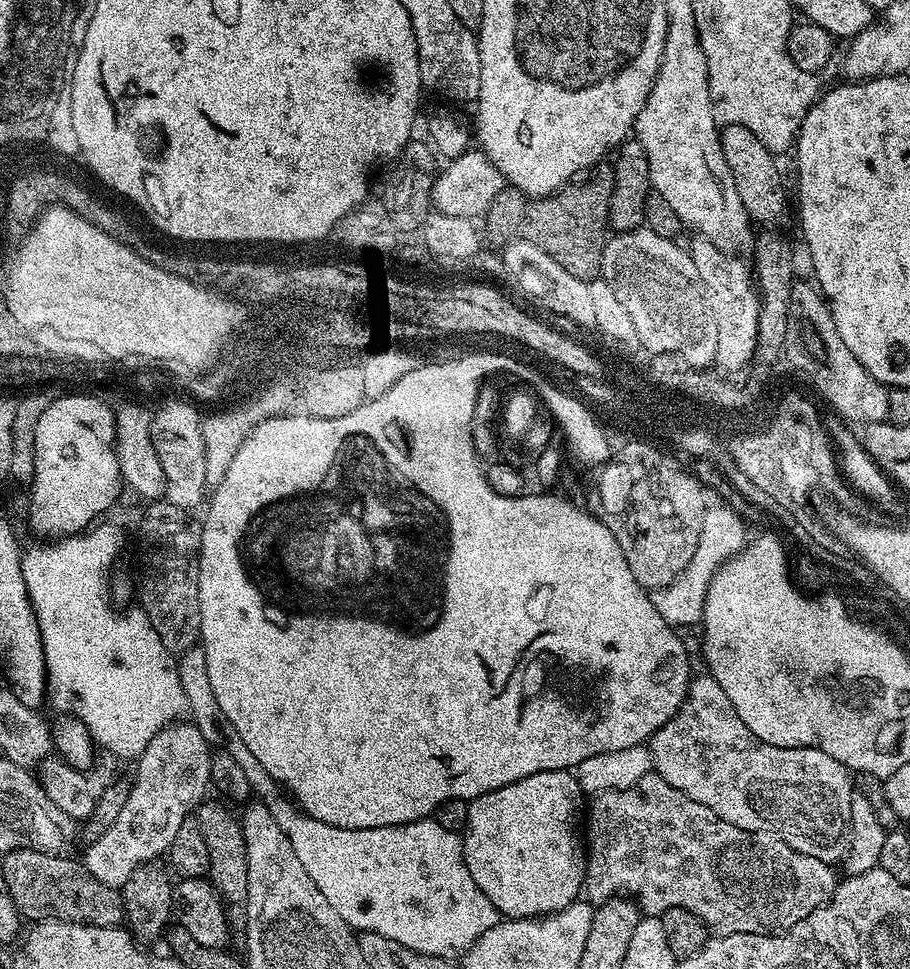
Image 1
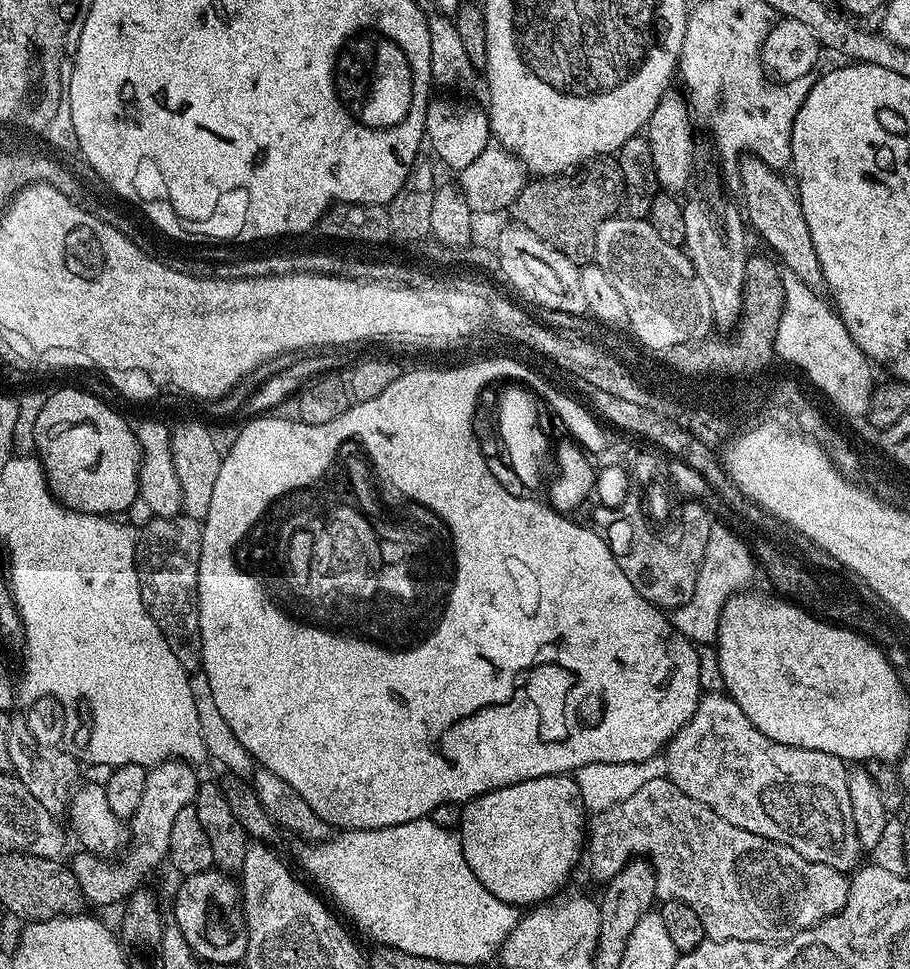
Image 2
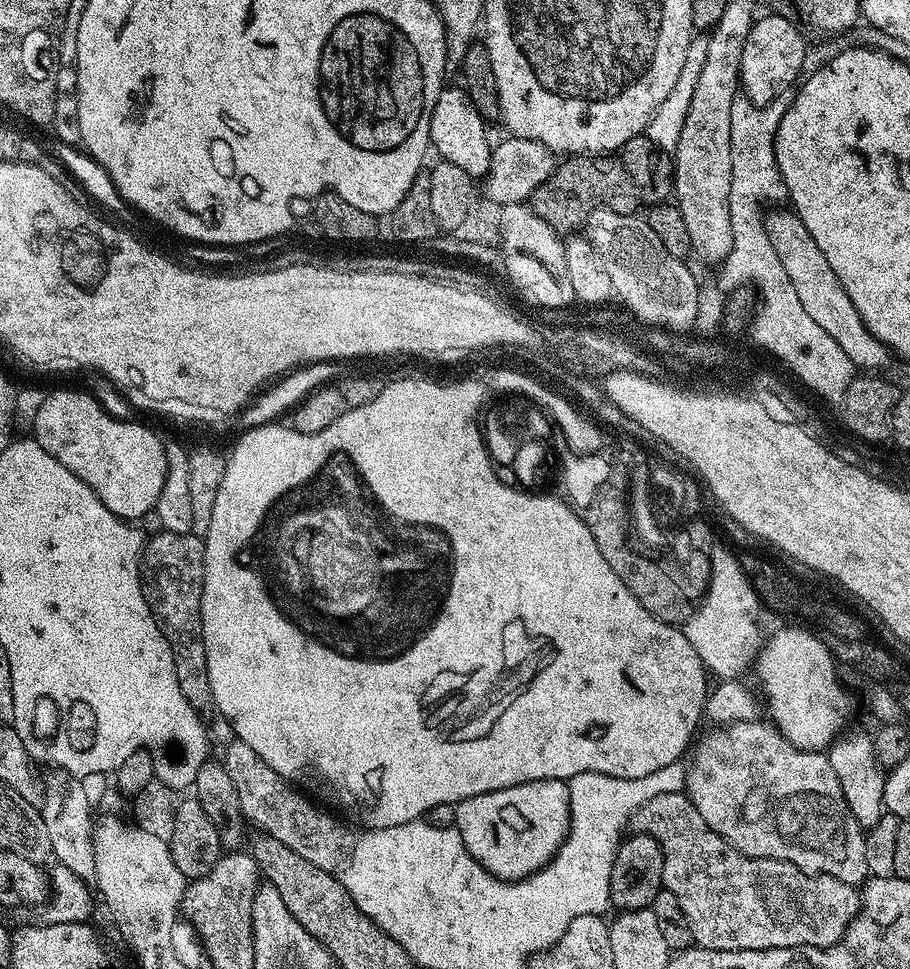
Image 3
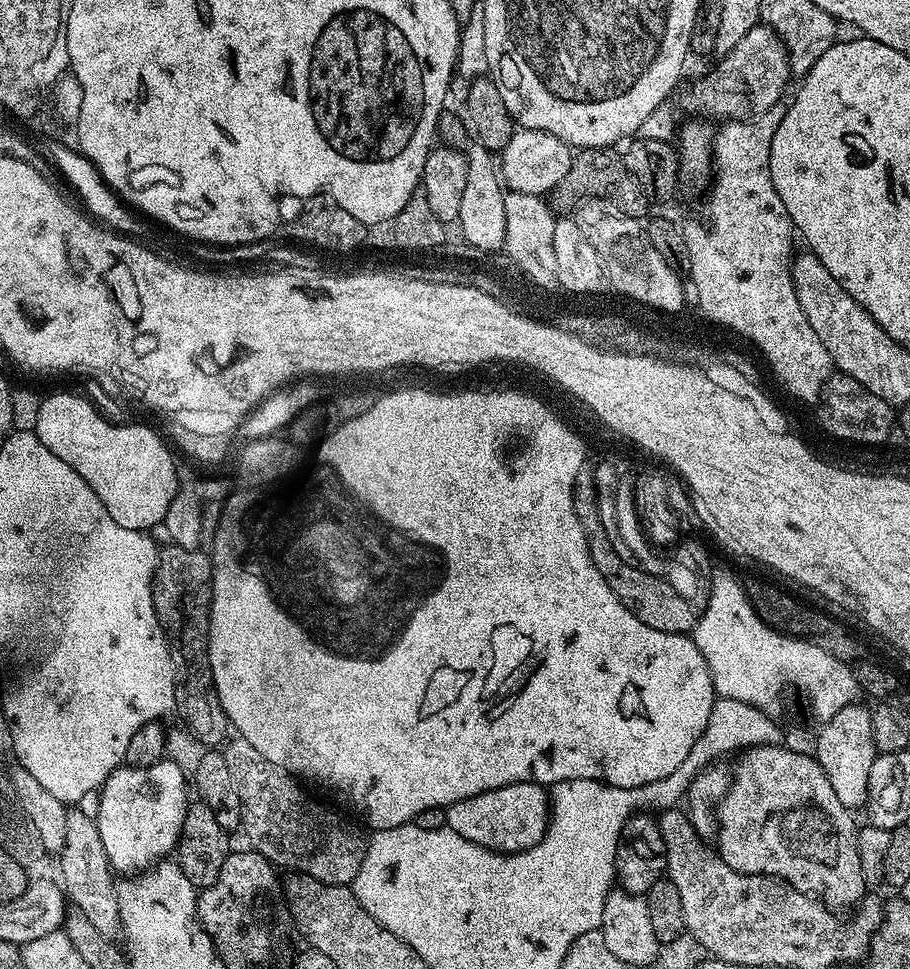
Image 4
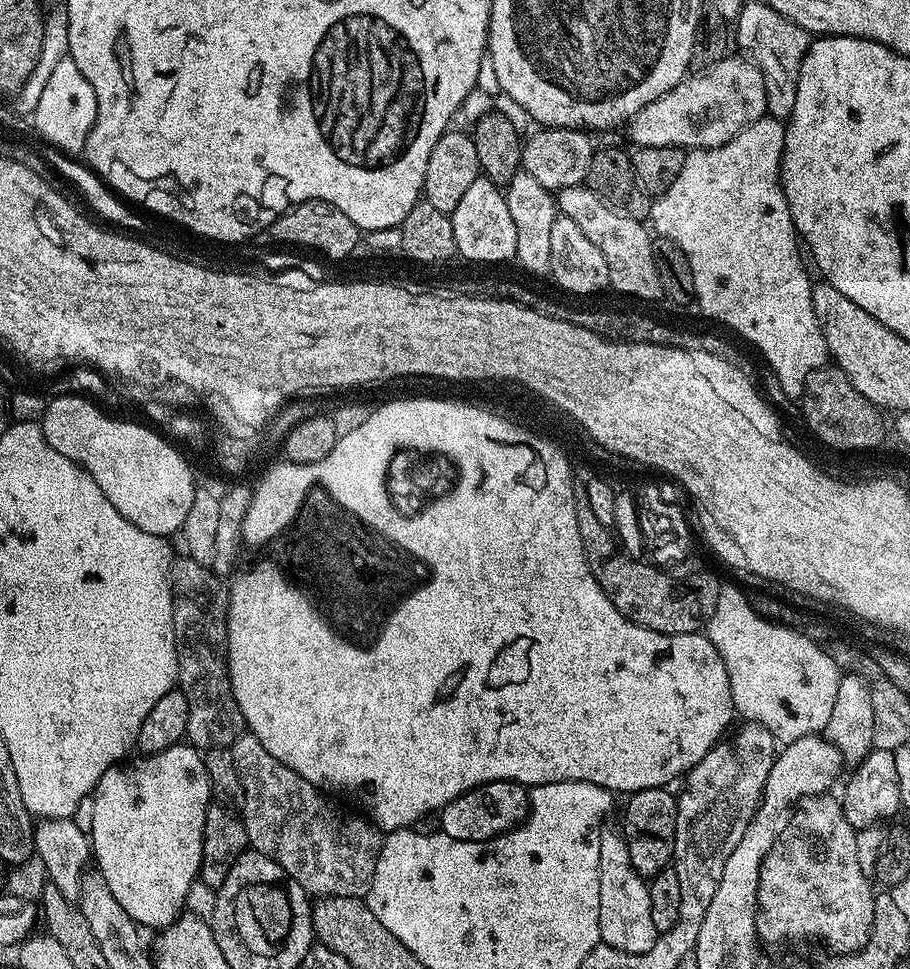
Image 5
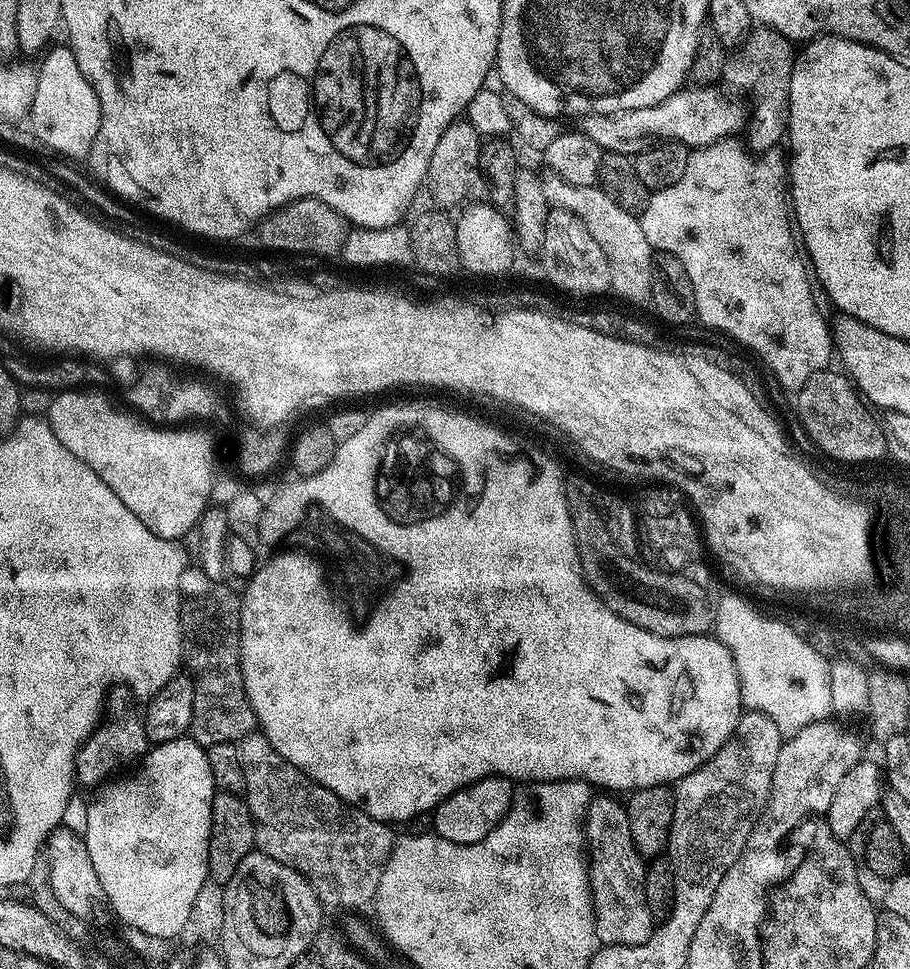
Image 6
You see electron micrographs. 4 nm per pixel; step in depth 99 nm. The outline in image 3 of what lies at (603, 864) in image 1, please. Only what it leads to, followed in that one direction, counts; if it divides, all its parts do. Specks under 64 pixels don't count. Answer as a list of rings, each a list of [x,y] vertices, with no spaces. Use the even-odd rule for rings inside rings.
[[[684,792],[658,794],[658,798],[650,798],[650,802],[643,804],[641,808],[633,814],[630,828],[633,833],[641,836],[649,836],[650,838],[654,838],[654,842],[658,842],[658,846],[664,855],[664,888],[670,894],[674,894],[674,898],[678,898],[678,906],[682,906],[686,918],[690,922],[692,939],[699,947],[709,948],[710,950],[830,948],[844,937],[844,931],[852,925],[852,920],[856,917],[856,913],[860,911],[860,897],[857,889],[851,884],[838,882],[838,878],[811,875],[807,872],[803,872],[798,866],[794,866],[785,860],[771,860],[770,858],[758,858],[757,860],[753,860],[752,857],[744,856],[740,852],[737,852],[732,845],[724,841],[723,836],[718,835],[718,833],[708,825],[706,818],[702,818],[702,814],[698,814],[698,810],[692,805],[692,801],[688,799]]]

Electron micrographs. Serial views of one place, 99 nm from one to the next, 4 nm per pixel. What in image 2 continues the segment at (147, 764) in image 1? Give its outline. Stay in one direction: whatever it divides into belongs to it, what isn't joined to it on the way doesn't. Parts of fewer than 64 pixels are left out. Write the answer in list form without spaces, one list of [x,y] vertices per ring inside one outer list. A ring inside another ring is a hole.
[[[178,759],[165,760],[162,764],[148,768],[146,788],[142,790],[142,800],[138,802],[136,815],[130,820],[130,844],[132,853],[125,864],[111,868],[107,859],[87,850],[80,850],[76,861],[71,861],[72,873],[78,878],[85,901],[92,904],[112,904],[115,900],[123,901],[133,891],[134,883],[143,868],[152,868],[159,860],[163,861],[170,846],[170,829],[174,826],[174,817],[196,799],[198,779],[197,769],[193,765]],[[132,824],[132,828],[131,828]]]

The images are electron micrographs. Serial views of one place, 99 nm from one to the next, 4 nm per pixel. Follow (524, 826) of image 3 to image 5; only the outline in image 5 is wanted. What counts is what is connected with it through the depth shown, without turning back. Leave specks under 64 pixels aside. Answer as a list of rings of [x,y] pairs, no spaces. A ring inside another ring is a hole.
[[[495,780],[463,792],[459,798],[440,809],[440,831],[459,840],[493,840],[503,832],[510,832],[517,827],[529,811],[530,792],[525,785],[509,780]]]

